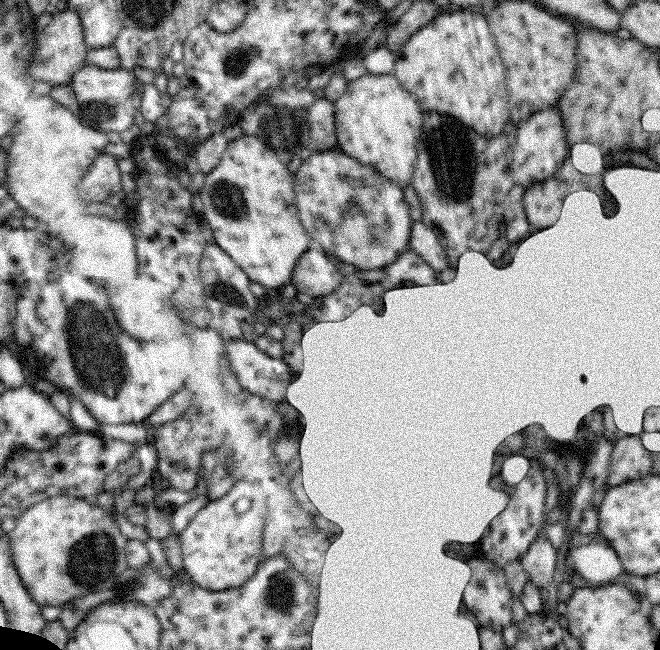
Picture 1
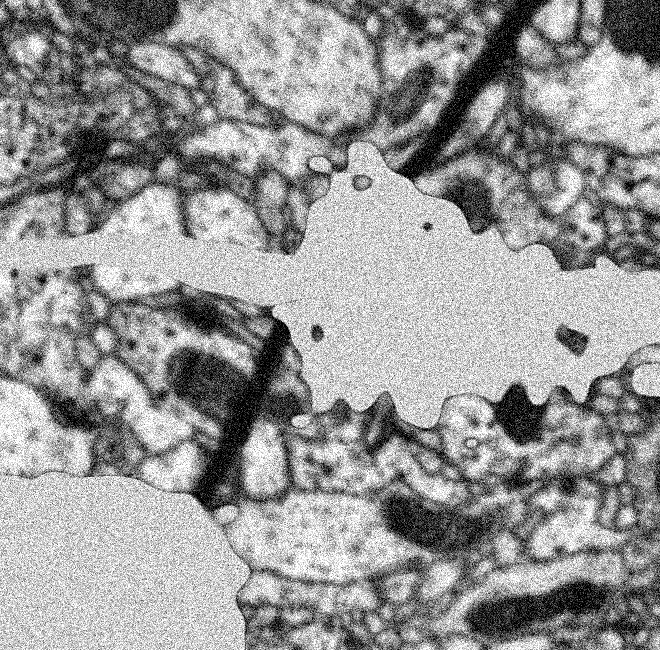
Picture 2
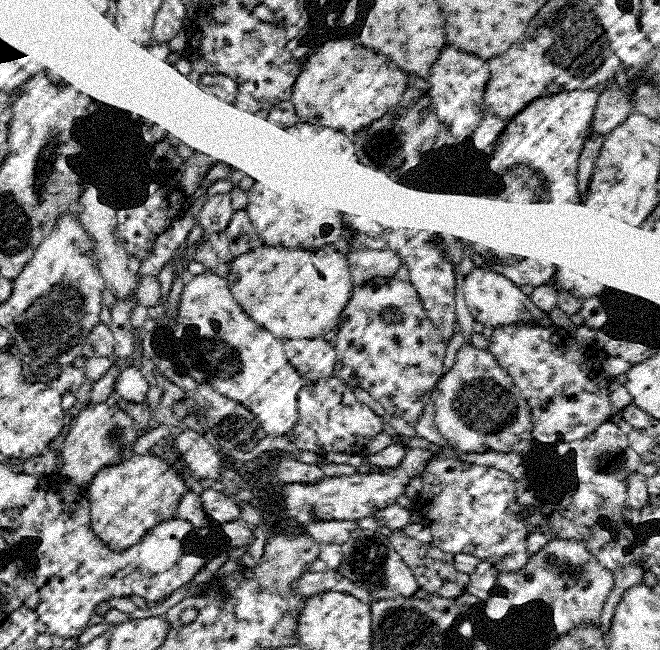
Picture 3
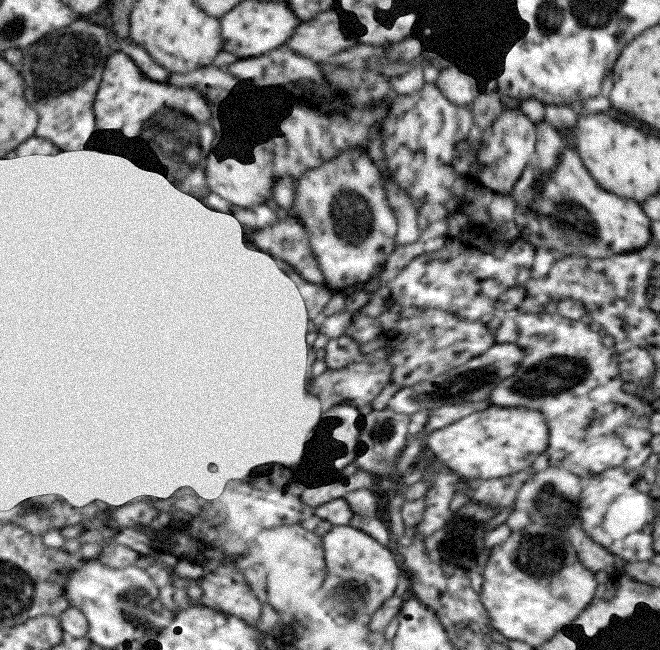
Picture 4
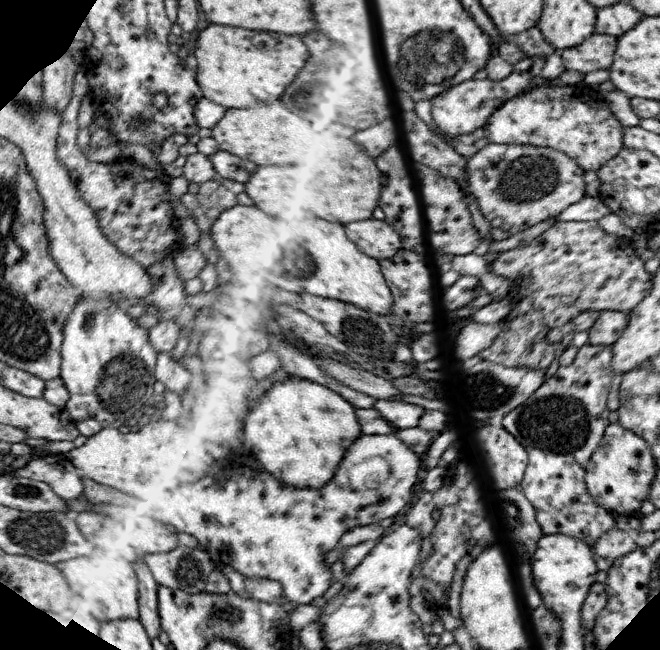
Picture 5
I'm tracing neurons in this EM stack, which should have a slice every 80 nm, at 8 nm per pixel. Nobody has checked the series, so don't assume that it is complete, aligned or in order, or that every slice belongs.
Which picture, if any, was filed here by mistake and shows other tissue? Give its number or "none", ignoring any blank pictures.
2

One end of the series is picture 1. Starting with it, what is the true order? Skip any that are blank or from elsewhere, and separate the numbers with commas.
1, 4, 5, 3

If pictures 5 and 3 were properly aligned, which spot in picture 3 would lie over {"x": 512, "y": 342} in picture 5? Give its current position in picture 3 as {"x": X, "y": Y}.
{"x": 411, "y": 540}

